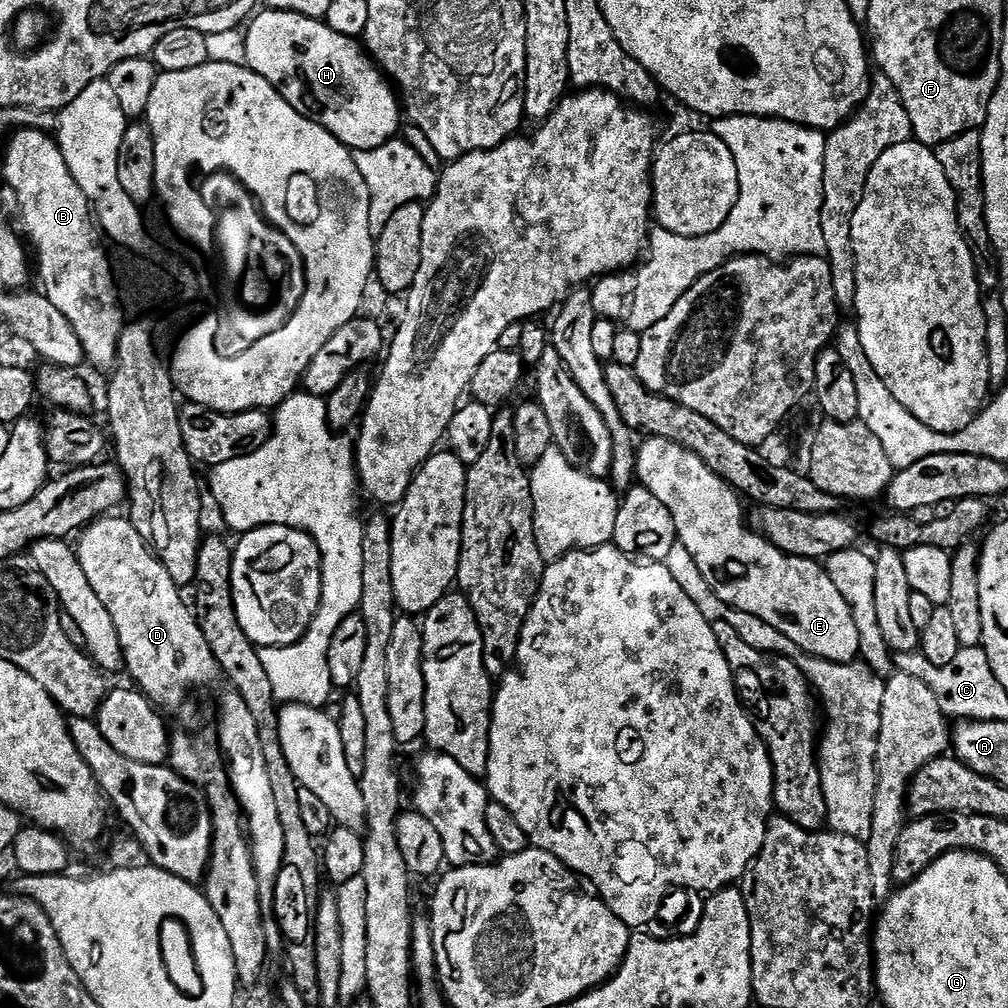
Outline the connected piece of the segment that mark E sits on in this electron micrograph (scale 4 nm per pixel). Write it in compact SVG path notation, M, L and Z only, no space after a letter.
M650 436L643 443L636 453L635 479L643 488L650 490L650 494L654 494L654 498L658 498L658 502L662 502L666 510L670 510L677 541L686 546L686 550L690 550L690 558L694 558L698 570L702 570L702 578L706 578L714 594L718 594L718 598L722 598L722 602L730 607L746 614L754 614L754 618L762 618L766 626L774 626L774 630L778 630L809 656L834 663L849 664L855 661L860 655L860 648L854 614L838 586L831 581L827 567L814 560L786 554L770 543L755 527L747 528L744 525L745 501L741 494L714 470L710 470L710 466L706 466L706 462L698 458L698 454L666 438Z

